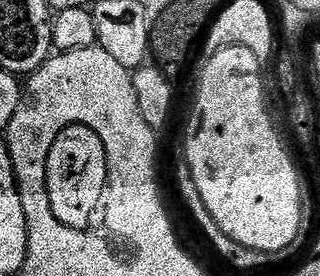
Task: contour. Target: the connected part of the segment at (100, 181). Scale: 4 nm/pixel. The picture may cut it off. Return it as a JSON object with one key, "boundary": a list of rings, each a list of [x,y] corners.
{"boundary":[[[76,123],[58,134],[47,157],[47,192],[56,219],[75,230],[87,229],[94,212],[103,203],[108,185],[108,157],[99,131]]]}

